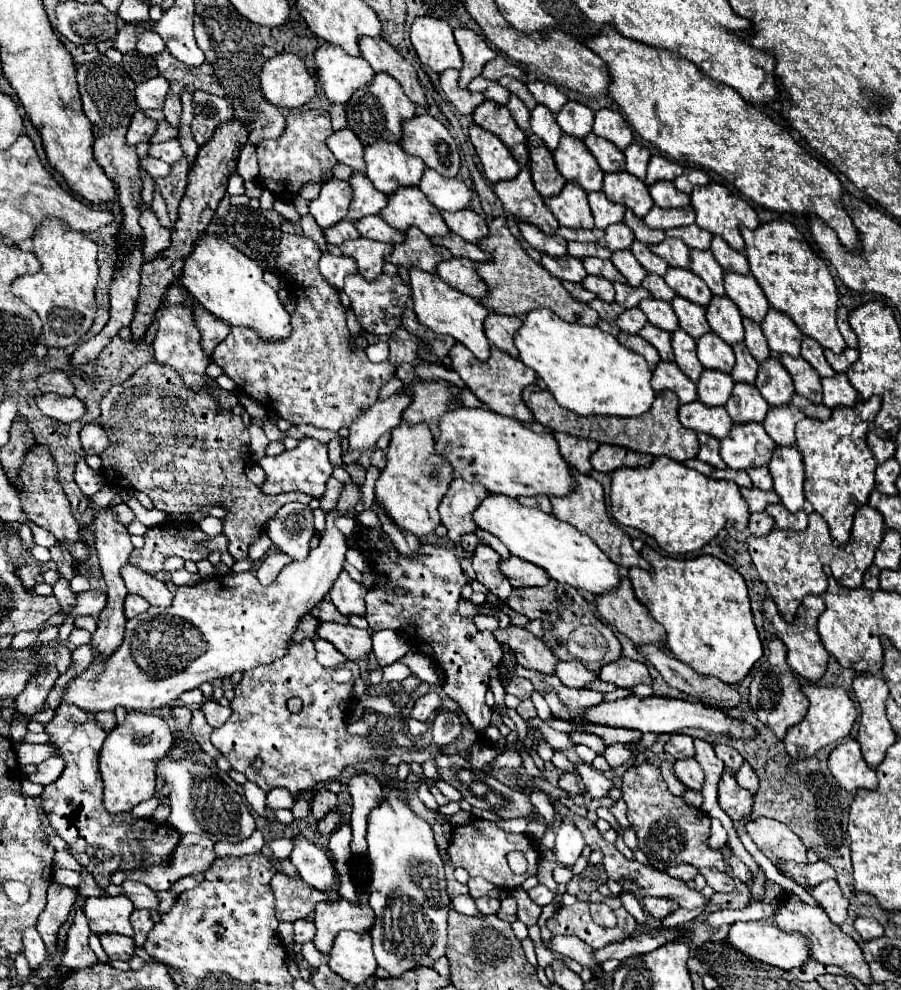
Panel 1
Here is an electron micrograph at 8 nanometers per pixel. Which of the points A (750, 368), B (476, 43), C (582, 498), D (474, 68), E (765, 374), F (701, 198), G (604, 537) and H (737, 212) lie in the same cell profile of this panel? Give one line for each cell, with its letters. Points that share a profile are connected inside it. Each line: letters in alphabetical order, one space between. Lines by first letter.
A
B D
C G
E
F H

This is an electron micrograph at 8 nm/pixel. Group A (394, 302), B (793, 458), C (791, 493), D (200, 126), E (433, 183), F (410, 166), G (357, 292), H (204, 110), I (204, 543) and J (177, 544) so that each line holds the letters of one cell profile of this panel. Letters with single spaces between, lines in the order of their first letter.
A G
B C
D H
E
F
I J

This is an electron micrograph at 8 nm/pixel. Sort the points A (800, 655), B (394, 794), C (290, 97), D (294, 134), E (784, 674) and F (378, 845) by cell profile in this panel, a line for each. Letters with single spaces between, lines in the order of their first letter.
A
B F
C
D
E

